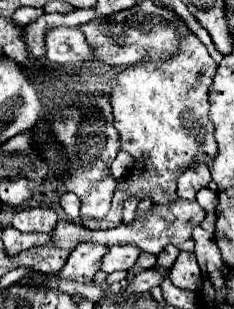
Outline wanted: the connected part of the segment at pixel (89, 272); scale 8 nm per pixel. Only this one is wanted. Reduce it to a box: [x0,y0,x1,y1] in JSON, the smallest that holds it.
[55,244,109,284]

